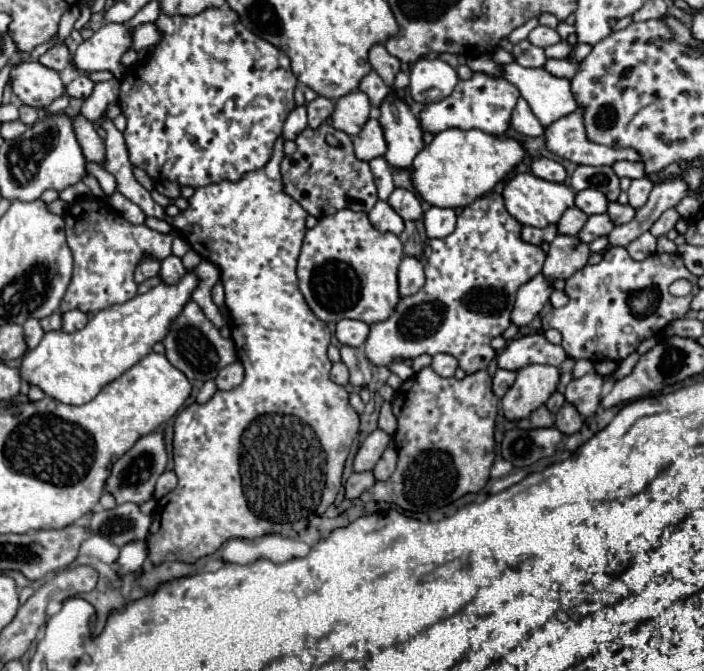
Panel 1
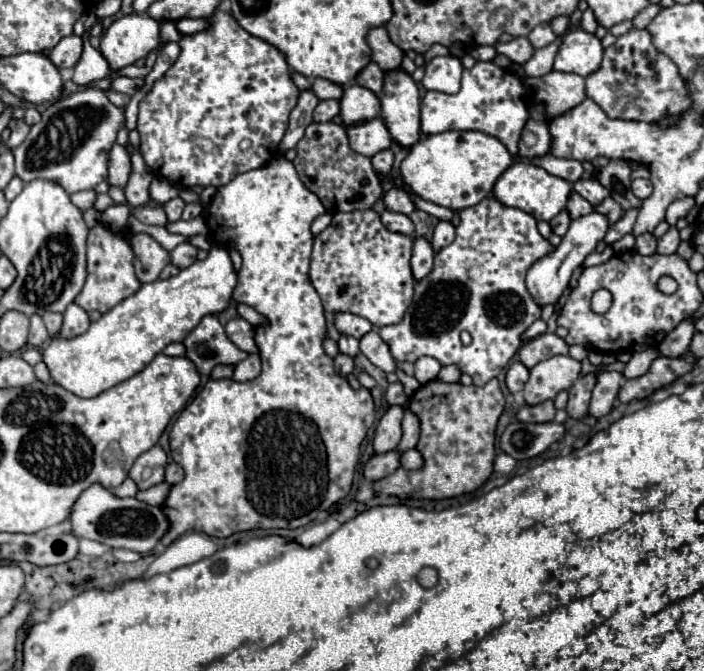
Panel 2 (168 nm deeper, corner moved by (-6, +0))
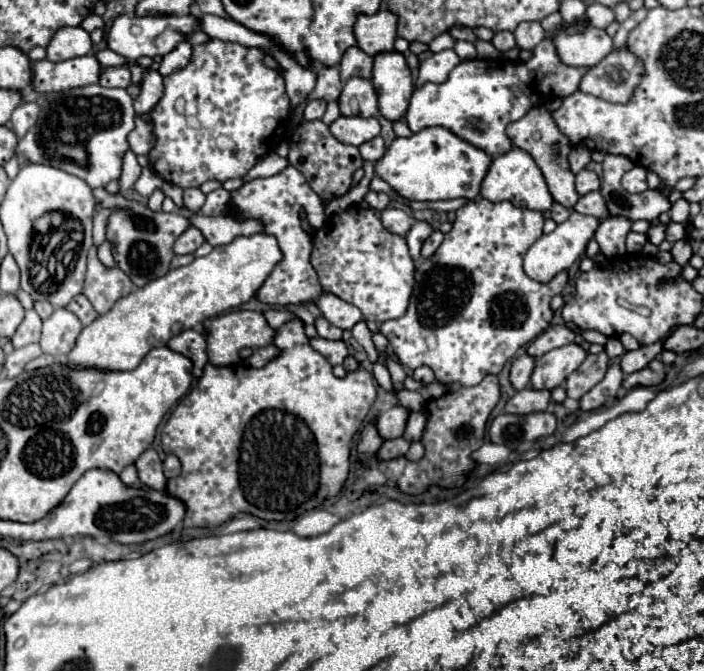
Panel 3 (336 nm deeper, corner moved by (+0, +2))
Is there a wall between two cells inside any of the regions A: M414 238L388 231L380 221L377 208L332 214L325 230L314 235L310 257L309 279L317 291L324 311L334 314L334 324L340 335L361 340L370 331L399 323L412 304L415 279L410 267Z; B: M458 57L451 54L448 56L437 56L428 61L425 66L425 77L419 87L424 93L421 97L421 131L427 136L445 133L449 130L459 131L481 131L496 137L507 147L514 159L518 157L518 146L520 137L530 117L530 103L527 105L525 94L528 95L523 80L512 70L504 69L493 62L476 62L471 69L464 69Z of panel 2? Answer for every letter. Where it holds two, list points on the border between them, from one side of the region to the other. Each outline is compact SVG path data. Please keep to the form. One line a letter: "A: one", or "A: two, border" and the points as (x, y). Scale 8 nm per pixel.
A: two, border (334, 314), (336, 312), (358, 314), (366, 318), (375, 328)
B: two, border (464, 69), (461, 73), (459, 88), (456, 92), (424, 91)

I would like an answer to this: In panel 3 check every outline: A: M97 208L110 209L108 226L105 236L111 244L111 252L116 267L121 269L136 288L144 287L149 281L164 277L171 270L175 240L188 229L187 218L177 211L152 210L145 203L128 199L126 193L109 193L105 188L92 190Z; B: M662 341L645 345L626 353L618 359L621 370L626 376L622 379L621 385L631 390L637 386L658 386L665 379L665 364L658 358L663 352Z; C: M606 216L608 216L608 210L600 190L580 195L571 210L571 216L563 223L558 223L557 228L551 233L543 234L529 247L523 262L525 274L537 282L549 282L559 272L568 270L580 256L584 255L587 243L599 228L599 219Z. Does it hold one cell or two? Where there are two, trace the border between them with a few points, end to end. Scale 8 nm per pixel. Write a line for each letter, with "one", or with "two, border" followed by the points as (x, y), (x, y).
A: one
B: two, border (657, 358), (653, 358), (639, 370), (634, 370), (626, 375)
C: two, border (573, 210), (590, 214), (598, 220)

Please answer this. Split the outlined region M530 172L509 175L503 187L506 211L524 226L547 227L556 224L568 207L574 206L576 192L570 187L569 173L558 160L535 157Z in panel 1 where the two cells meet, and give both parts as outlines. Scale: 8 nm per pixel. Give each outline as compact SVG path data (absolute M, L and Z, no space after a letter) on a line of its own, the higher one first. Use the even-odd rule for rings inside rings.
M535 157L531 161L530 173L536 177L553 181L555 183L564 183L569 179L569 173L566 167L558 160L548 159L548 157Z
M530 172L509 175L503 187L503 202L506 211L524 226L547 227L556 224L568 207L574 206L576 192L569 182L555 183L536 177Z

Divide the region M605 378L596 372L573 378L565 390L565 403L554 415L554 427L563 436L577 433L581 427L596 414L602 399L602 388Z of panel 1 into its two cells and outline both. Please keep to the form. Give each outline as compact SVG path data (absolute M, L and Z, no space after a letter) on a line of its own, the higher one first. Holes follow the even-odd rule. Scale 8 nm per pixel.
M596 372L583 375L583 377L573 378L565 390L565 400L577 406L579 414L589 420L596 414L602 399L602 388L605 378Z
M565 401L554 417L554 427L557 427L557 430L561 431L564 437L577 433L586 423L586 419L579 414L577 406L574 406L569 401Z

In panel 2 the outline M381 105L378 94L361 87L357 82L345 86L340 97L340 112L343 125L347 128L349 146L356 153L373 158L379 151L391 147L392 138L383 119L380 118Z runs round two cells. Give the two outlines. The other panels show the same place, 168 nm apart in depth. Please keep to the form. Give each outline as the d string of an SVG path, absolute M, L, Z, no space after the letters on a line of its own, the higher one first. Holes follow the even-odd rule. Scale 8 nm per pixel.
M357 82L345 86L338 114L346 128L376 119L380 116L380 111L378 94L361 87Z
M380 116L347 128L349 146L356 153L373 158L379 151L391 147L392 138Z

